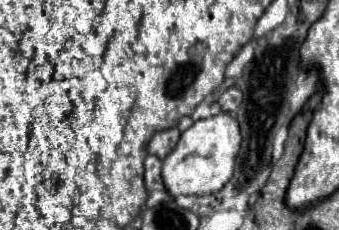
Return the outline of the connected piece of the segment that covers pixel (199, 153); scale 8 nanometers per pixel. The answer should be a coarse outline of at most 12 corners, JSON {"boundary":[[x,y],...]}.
{"boundary":[[231,113],[195,121],[163,159],[173,197],[209,195],[233,175]]}

